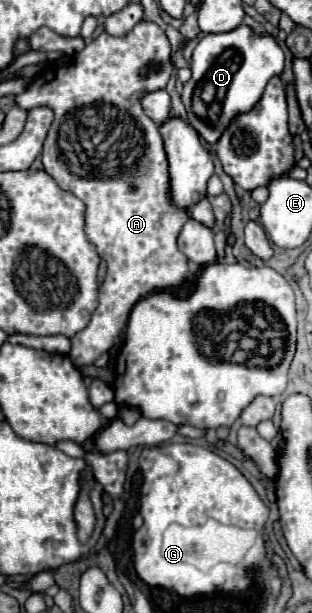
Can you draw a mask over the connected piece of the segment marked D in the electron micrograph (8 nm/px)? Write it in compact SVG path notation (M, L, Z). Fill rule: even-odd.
M244 24L224 34L206 34L192 52L192 78L182 88L182 104L190 126L204 142L216 144L234 116L244 114L258 104L268 80L278 76L282 68L284 52L270 34L258 36Z

